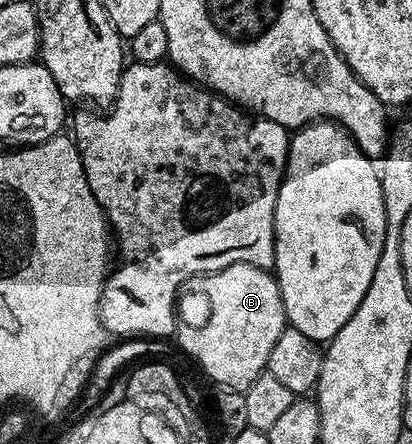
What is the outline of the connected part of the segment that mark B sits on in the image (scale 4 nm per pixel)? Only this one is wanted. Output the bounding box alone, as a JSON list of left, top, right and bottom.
[179,264,286,388]

